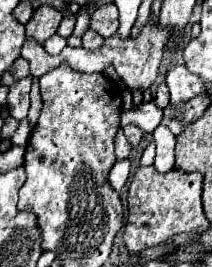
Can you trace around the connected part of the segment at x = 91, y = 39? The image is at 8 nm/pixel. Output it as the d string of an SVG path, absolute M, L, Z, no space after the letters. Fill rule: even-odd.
M87 30L81 40L83 40L83 48L85 50L97 50L99 46L103 46L103 38L93 30Z

